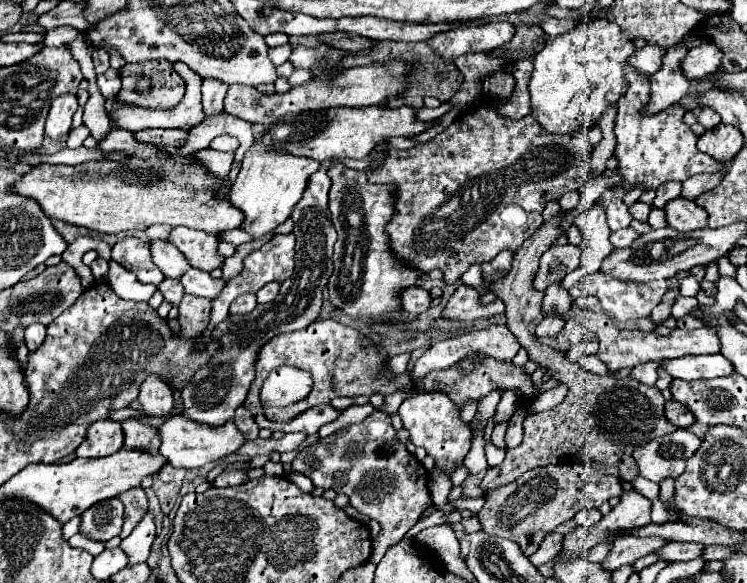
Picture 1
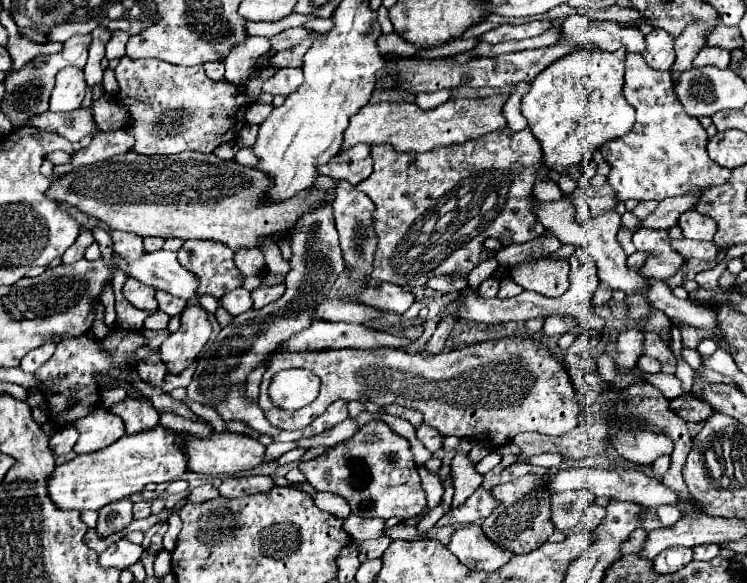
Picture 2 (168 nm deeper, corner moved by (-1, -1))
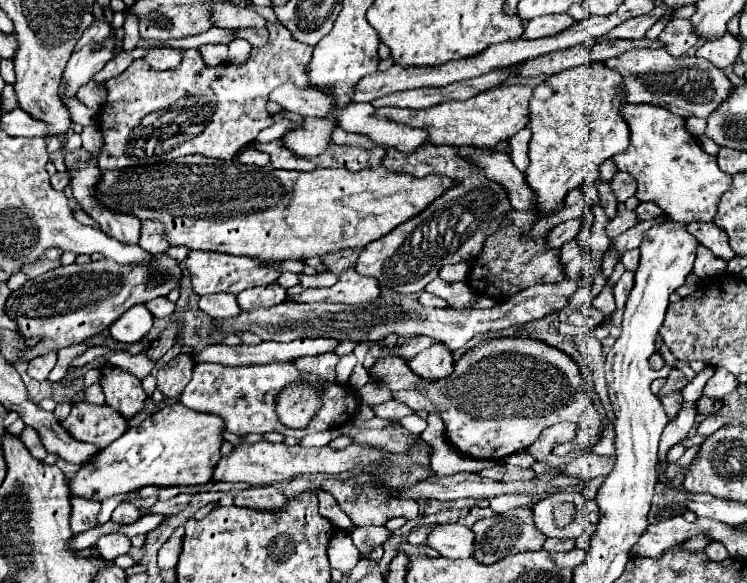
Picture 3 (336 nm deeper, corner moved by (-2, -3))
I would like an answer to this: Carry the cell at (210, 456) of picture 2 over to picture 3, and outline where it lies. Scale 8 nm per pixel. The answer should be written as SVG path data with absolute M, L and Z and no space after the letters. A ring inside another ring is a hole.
M257 441L257 443L239 443L233 447L233 451L227 457L221 457L213 479L215 481L245 481L251 485L263 485L263 483L271 483L271 481L281 481L281 479L291 479L295 475L309 475L309 473L343 473L343 471L351 471L353 467L367 465L367 463L375 463L379 459L383 459L385 453L381 449L369 447L369 445L349 445L341 451L329 449L329 447L287 447L283 443L269 443L269 441Z

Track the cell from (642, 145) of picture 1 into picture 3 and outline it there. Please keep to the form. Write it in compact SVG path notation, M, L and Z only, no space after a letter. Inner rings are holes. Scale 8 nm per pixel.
M627 103L621 113L631 129L631 143L627 151L613 157L613 163L619 171L637 179L635 197L657 203L675 223L711 221L719 197L731 187L731 175L723 173L717 167L717 159L699 147L697 137L687 131L687 119L679 119L679 115L671 115L663 107L647 103Z

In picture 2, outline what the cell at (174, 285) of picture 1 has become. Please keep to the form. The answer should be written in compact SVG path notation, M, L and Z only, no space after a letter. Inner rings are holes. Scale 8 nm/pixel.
M156 291L156 301L158 301L158 311L174 317L174 315L180 315L186 307L186 301L180 299L180 297L174 297L170 293L162 293L162 291Z

